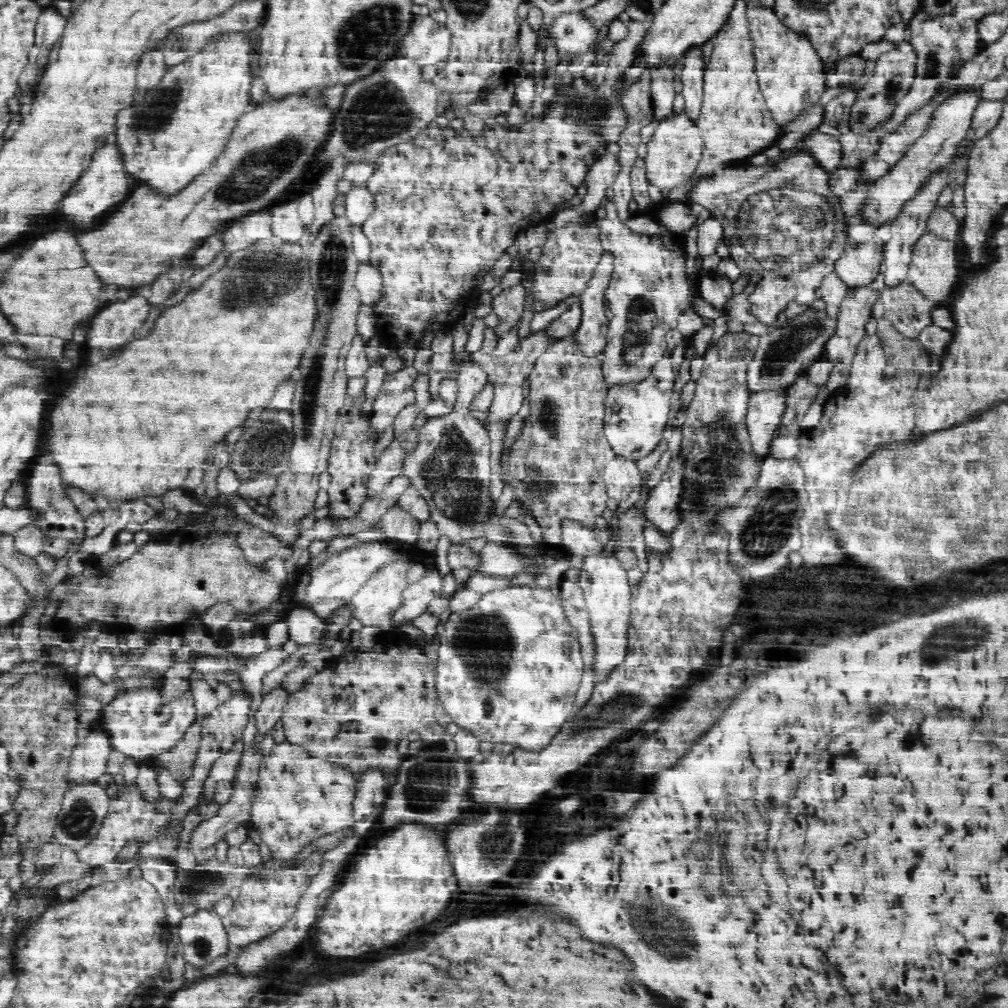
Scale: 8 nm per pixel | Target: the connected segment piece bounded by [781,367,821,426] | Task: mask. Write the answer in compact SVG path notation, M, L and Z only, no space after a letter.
M804 367L798 372L792 384L787 387L787 394L781 426L788 426L794 420L800 421L821 394L821 386L812 380L812 368Z

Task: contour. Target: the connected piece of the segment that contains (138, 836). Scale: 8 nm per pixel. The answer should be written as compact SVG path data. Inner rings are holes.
M136 781L134 784L120 782L116 794L110 799L108 812L102 818L100 828L96 831L94 838L79 848L79 860L86 864L99 866L98 864L114 860L114 856L123 846L130 846L130 844L148 846L154 840L166 840L170 830L172 830L172 838L176 840L176 844L180 844L185 815L176 813L175 806L168 806L168 808L164 808L164 804L160 806L162 797L161 794L150 800L150 798L146 798L144 790L138 786ZM174 828L177 828L176 832L174 832Z

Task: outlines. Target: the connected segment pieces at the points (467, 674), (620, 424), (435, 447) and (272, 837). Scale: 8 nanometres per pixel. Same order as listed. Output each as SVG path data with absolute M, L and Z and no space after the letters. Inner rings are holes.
M510 586L509 588L502 588L502 590L494 590L482 595L480 602L472 606L470 610L458 611L452 613L448 622L444 624L444 631L440 635L441 644L439 646L439 658L436 663L436 686L438 687L438 694L444 704L444 710L452 716L452 720L464 728L470 728L474 734L481 741L490 743L504 742L512 745L518 745L522 748L530 750L540 750L544 748L549 742L552 736L562 728L563 722L566 722L567 717L574 708L574 702L576 702L576 691L578 690L578 684L582 678L583 662L582 658L572 658L574 656L574 644L578 644L579 639L572 636L574 629L572 625L568 623L566 619L564 607L560 605L560 600L551 590L540 589L539 587L532 586Z
M666 349L663 362L654 367L654 382L651 379L636 387L609 388L609 396L606 398L604 428L606 438L610 441L612 448L616 450L616 454L624 454L626 457L638 460L644 457L644 454L650 454L660 439L665 436L664 430L668 420L668 412L670 412L670 400L672 400L668 396L673 394L672 390L676 384L674 382L676 380L674 366L668 363L670 358L672 358L672 352ZM656 380L662 380L662 382L656 382Z
M456 324L452 331L454 335L452 352L453 354L460 355L460 362L456 366L459 368L459 374L456 378L458 394L452 405L453 412L444 414L444 416L430 418L426 424L416 430L415 436L417 436L417 441L415 442L415 447L412 447L401 458L401 474L413 480L409 486L416 487L422 498L426 501L429 508L429 520L434 523L434 527L440 534L447 535L452 543L463 544L476 538L476 540L484 540L484 542L490 544L503 545L506 548L511 548L511 551L517 558L517 562L519 562L519 566L523 570L532 572L533 568L534 573L536 573L536 570L539 572L546 568L548 562L551 561L549 556L551 548L546 543L532 538L532 532L530 532L526 522L522 522L520 518L512 518L508 511L504 511L504 508L498 512L500 484L498 485L492 478L492 464L490 464L491 440L489 433L482 425L481 420L469 412L472 399L480 392L480 389L483 389L482 384L487 381L488 375L481 372L478 364L474 361L472 362L469 358L470 353L465 350L468 332L464 330L463 325Z
M287 739L275 742L268 756L262 758L259 781L251 810L253 835L270 848L271 856L288 860L315 838L336 834L350 828L355 817L356 788L359 777L348 766L312 756L302 745Z

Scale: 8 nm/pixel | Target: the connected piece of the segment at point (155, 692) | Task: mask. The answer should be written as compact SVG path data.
M157 687L118 693L110 704L102 708L100 717L111 733L113 748L142 761L172 752L178 742L184 739L188 726L196 716L191 691L164 705L160 701L160 690Z

